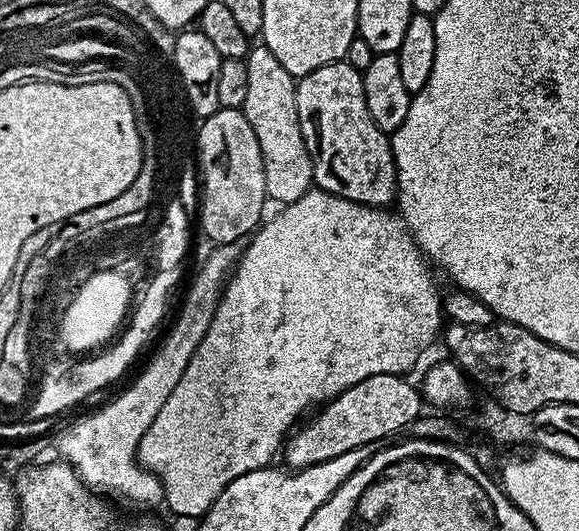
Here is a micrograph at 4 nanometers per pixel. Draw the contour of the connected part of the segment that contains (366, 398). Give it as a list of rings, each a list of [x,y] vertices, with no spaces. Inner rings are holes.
[[[369,375],[364,381],[352,385],[335,399],[329,400],[315,419],[307,418],[285,440],[285,466],[297,469],[320,465],[320,461],[340,457],[340,453],[348,453],[348,449],[360,449],[369,443],[378,445],[386,441],[381,439],[386,439],[397,431],[405,432],[424,411],[421,390],[415,384],[413,387],[408,380],[409,378],[400,375]]]

